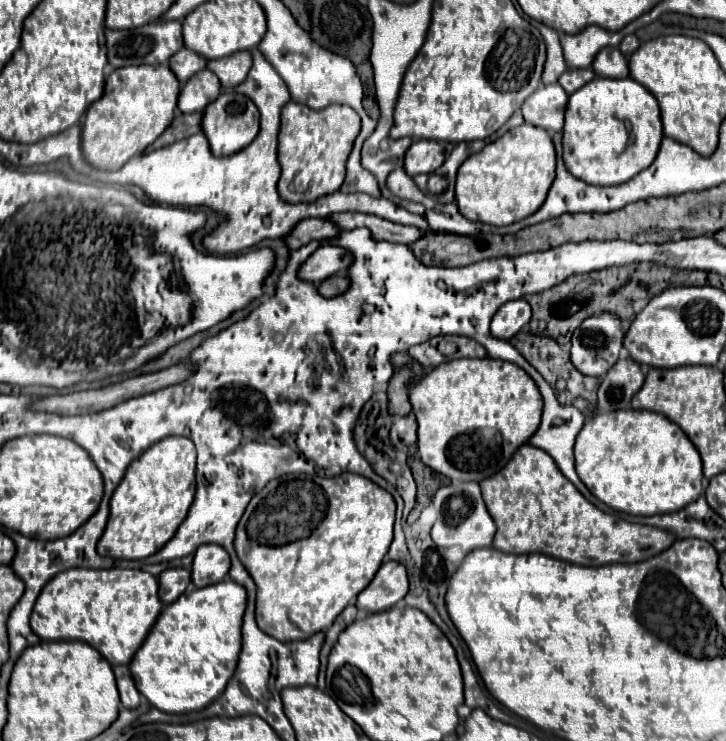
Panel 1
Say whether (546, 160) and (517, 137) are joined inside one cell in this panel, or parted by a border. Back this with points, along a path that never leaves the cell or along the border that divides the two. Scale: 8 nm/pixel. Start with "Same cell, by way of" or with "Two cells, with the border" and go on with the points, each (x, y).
Same cell, by way of (529, 149)

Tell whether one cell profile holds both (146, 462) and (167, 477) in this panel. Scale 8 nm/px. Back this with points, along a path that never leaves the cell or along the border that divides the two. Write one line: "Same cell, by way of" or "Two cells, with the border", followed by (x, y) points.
Same cell, by way of (155, 471)

